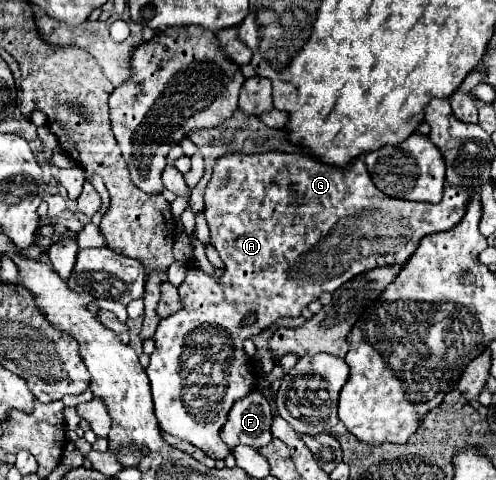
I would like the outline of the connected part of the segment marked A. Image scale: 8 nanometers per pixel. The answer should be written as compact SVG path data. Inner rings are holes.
M229 152L215 160L213 176L205 188L205 218L211 230L211 244L225 262L224 274L217 280L198 267L188 267L187 276L179 286L183 308L163 318L153 336L155 352L151 354L145 372L151 380L159 426L163 432L191 442L213 460L225 460L231 452L219 438L219 430L225 424L233 402L255 390L257 376L251 374L253 362L243 350L243 340L259 334L281 316L301 316L301 310L317 300L321 292L335 292L359 272L375 266L407 262L419 246L421 236L449 230L463 218L471 194L467 188L447 184L443 198L437 204L389 198L375 188L363 160L355 158L353 166L349 166L349 210L343 210L341 206L305 206L299 192L293 190L293 184L289 182L291 172L287 160L289 154L285 152ZM247 312L257 314L257 320L251 326L241 324L241 318Z

